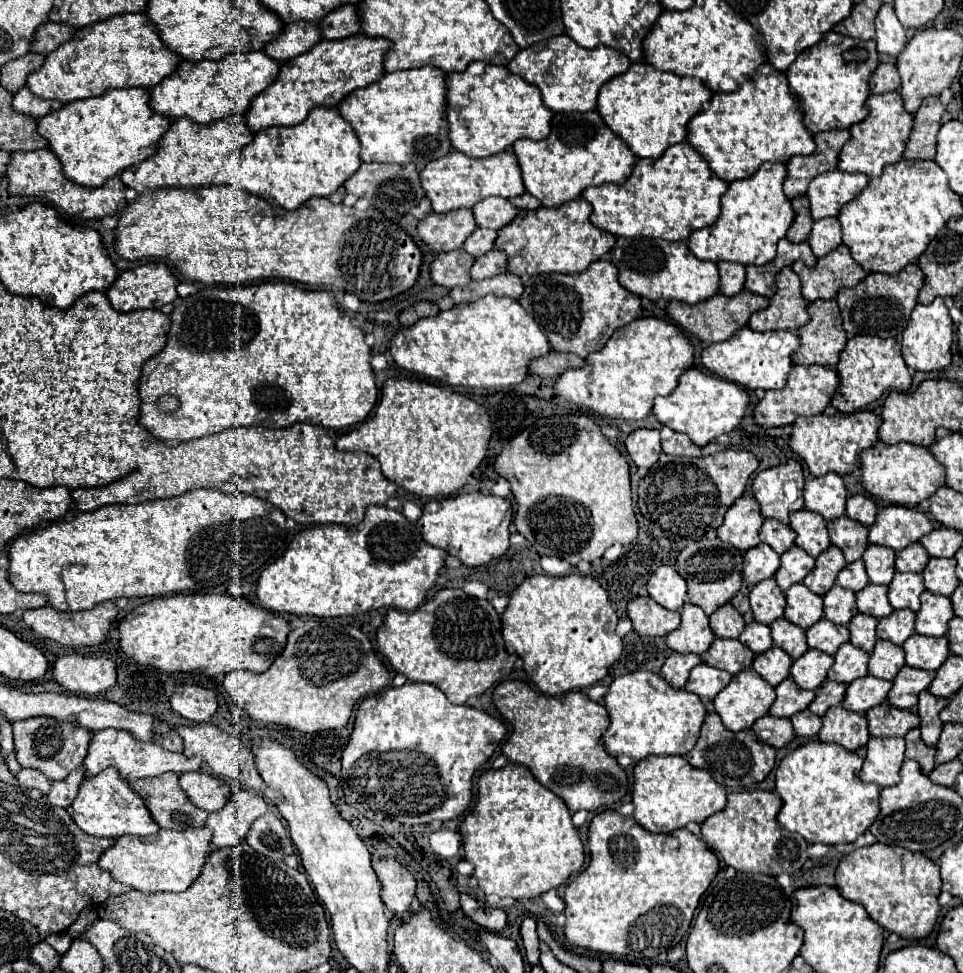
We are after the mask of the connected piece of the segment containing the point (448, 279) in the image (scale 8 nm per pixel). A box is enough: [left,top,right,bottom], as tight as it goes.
[430,249,474,287]

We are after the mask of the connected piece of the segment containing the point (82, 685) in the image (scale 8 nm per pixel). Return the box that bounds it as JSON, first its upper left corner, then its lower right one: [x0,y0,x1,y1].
[54,657,116,697]

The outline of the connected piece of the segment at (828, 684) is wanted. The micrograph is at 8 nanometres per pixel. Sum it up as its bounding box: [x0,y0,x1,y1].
[808,679,846,717]

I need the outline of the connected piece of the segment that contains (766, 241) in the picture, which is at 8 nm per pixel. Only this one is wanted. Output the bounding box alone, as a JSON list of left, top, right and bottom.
[688,163,794,265]

